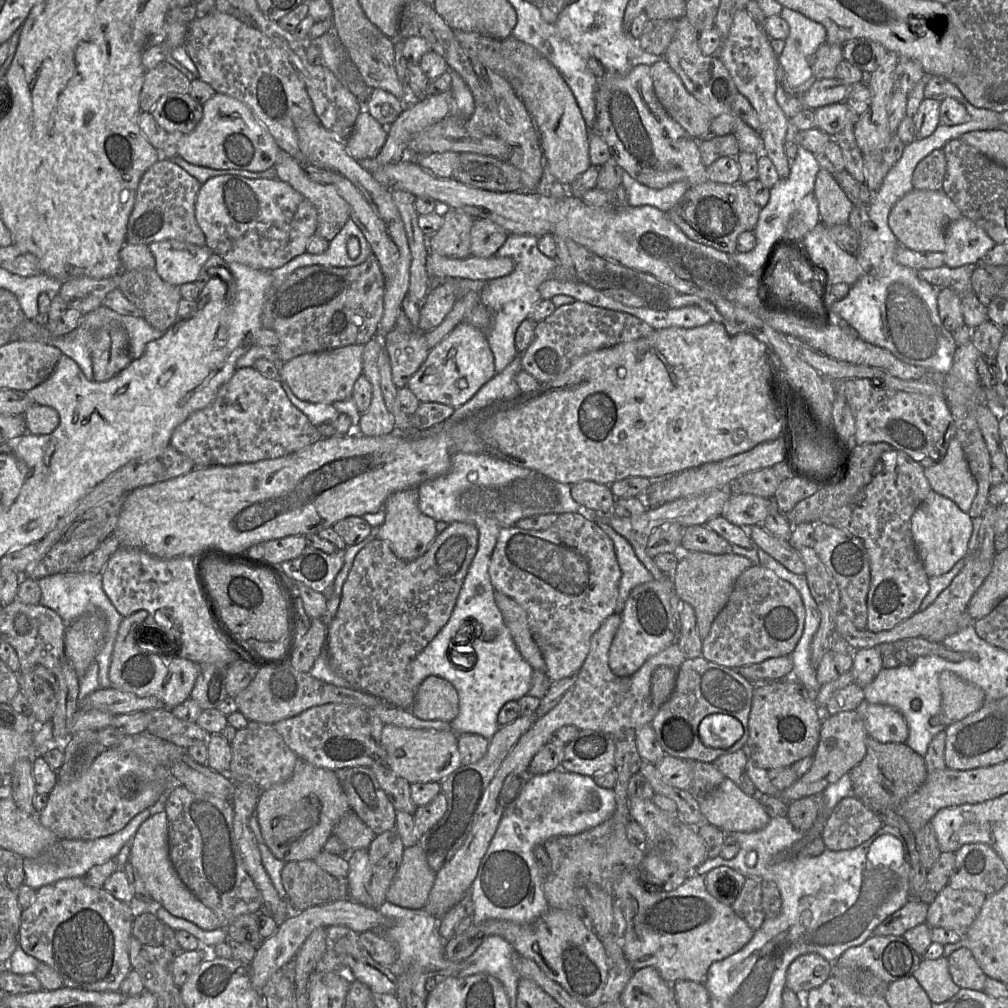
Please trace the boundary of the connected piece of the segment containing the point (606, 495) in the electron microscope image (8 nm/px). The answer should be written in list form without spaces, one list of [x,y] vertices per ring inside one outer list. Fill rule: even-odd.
[[[584,480],[570,485],[572,498],[599,514],[611,514],[615,496],[608,485]]]

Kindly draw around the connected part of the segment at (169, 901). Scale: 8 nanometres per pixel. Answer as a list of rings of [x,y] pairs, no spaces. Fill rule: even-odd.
[[[158,811],[144,821],[130,845],[129,861],[144,883],[148,897],[175,917],[185,919],[199,928],[212,931],[221,928],[216,914],[205,906],[184,884],[170,859],[166,812]]]

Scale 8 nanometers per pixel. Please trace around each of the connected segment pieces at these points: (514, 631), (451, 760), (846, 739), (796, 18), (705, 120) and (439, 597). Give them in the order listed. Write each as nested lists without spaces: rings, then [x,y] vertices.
[[[494,592],[494,600],[522,657],[534,670],[545,672],[546,664],[532,637],[525,609],[501,592]]]
[[[385,725],[380,744],[385,749],[386,766],[410,784],[438,782],[459,769],[458,735],[450,731],[421,730]]]
[[[855,710],[832,715],[822,714],[819,740],[812,754],[813,762],[810,769],[798,777],[791,786],[780,791],[779,797],[786,802],[791,802],[806,796],[820,796],[828,785],[849,773],[862,761],[866,754],[867,737],[868,733],[863,721]]]
[[[783,7],[780,17],[789,25],[789,36],[777,60],[783,67],[786,79],[798,96],[802,96],[815,80],[809,57],[813,56],[826,40],[826,28],[803,14]]]
[[[664,59],[655,62],[650,69],[655,95],[665,111],[692,138],[702,137],[714,118],[709,109],[687,91]]]
[[[452,522],[438,533],[422,556],[410,562],[399,559],[380,539],[372,540],[357,553],[342,587],[339,608],[327,623],[325,646],[330,668],[349,683],[350,689],[375,696],[388,705],[411,710],[415,689],[409,680],[410,664],[448,622],[477,552],[478,535],[474,524]]]

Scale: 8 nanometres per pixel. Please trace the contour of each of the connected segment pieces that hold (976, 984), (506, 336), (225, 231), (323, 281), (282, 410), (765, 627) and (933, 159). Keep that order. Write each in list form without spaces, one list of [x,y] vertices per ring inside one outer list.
[[[966,946],[951,953],[948,959],[949,973],[960,988],[981,991],[988,976],[981,969],[972,952]]]
[[[510,234],[505,243],[494,256],[509,257],[515,262],[515,268],[509,275],[486,281],[479,293],[479,302],[492,314],[493,321],[486,338],[494,356],[496,373],[502,372],[517,356],[515,332],[519,325],[527,319],[536,304],[542,300],[539,286],[551,275],[557,266],[555,259],[544,255],[538,248],[539,237],[533,235]]]
[[[223,175],[203,183],[195,201],[195,218],[205,236],[205,246],[226,262],[237,262],[257,270],[273,271],[302,255],[317,228],[317,210],[290,184],[274,179],[249,179]]]
[[[373,255],[353,267],[312,265],[296,269],[274,294],[272,329],[279,338],[275,351],[282,363],[302,354],[366,344],[377,336],[384,293],[385,278]]]
[[[253,367],[236,369],[232,378],[222,385],[213,402],[182,422],[173,432],[170,446],[187,456],[195,468],[229,466],[275,459],[300,451],[322,438],[317,427],[296,408],[278,379],[270,379]]]
[[[751,565],[736,579],[724,608],[712,622],[708,636],[702,640],[704,659],[731,669],[765,661],[770,658],[790,656],[804,629],[805,608],[797,589],[761,565]]]
[[[942,149],[932,151],[916,166],[912,185],[917,190],[941,190],[946,174],[946,157]]]

